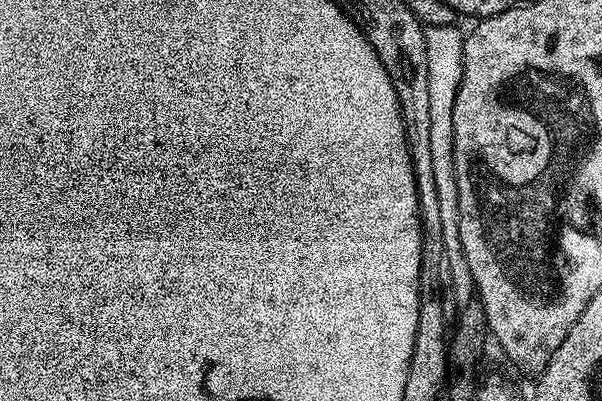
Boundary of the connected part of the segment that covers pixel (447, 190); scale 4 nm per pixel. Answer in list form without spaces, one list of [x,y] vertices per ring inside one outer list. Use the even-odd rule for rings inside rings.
[[[437,25],[425,30],[425,57],[429,57],[429,138],[432,155],[432,172],[437,185],[437,198],[441,213],[441,225],[444,236],[455,237],[459,234],[459,198],[457,197],[457,177],[455,176],[455,162],[453,161],[453,106],[457,101],[457,89],[461,85],[463,76],[463,41],[464,32],[458,31],[458,26]]]

